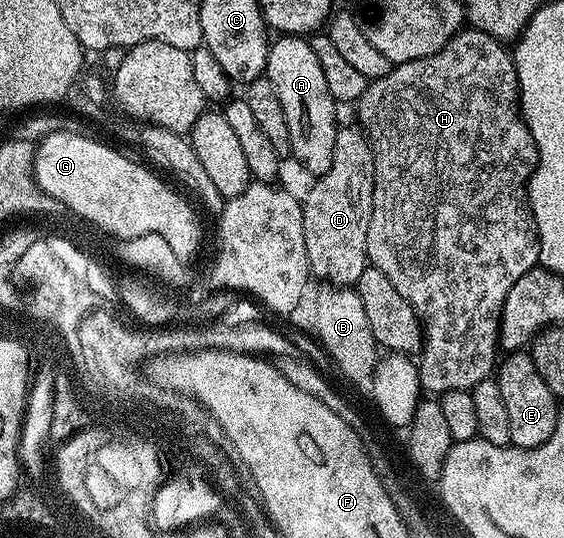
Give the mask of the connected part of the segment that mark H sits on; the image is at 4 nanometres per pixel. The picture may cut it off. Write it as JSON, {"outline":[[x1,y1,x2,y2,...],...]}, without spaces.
{"outline":[[459,30,436,54,411,58,403,64,393,65,390,72,384,78,369,81,364,94,356,101,359,120,357,120,357,123,360,125,362,131,366,133,366,139,370,142,370,149,374,152,374,193,372,194,372,218,368,222,368,234,366,235,366,259,372,267,380,270,380,274,384,274,384,278,388,278,388,282,392,282,392,286,396,286,396,291,400,294,400,298,407,300,412,306,412,310,416,310,418,320,422,323,422,351,417,353,416,356,418,380,422,383,423,389,430,394,441,394,451,392,452,390,460,390,461,392,473,390,481,380,491,379,492,373,496,368,494,351,497,353,500,348,498,343,498,327,500,326,500,318,502,317,504,298,508,298,508,290,512,290,512,286,516,286,516,282,520,282,520,278,524,278,524,274,528,274,528,270,532,270,538,264,538,231,534,225,534,215,530,209,530,198,528,195,530,178,534,174,535,166,538,165,538,147,520,111,518,102,518,75,516,74,514,57,511,49,503,41,497,40,494,36,489,36,487,32,477,30,466,31]]}

